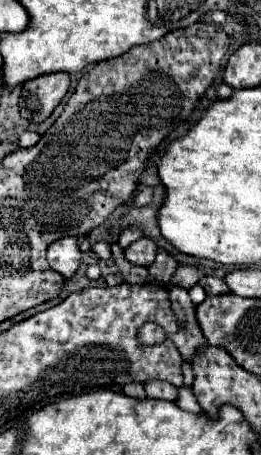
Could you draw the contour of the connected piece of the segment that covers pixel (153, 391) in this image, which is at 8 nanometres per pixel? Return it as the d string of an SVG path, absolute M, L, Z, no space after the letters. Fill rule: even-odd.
M152 379L146 381L146 395L150 399L168 399L168 401L176 401L176 387L170 385L168 381L160 381L160 379Z

